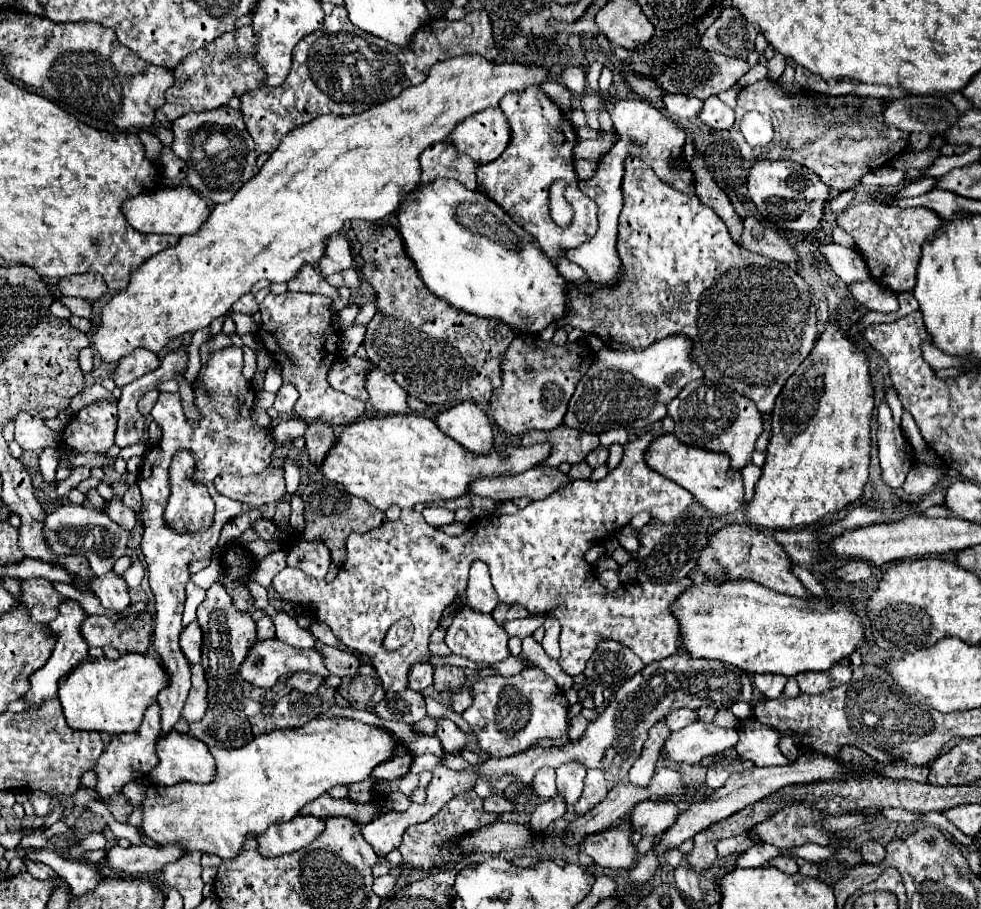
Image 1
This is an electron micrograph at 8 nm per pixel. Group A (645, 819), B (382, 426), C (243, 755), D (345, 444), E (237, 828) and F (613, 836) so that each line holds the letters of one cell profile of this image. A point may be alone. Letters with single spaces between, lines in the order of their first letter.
A
B D
C E
F

